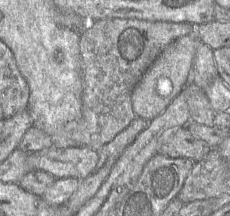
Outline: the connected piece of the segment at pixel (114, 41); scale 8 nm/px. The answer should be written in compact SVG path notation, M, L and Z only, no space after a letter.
M110 18L89 22L79 42L83 91L81 116L73 129L73 140L76 146L87 146L99 150L124 130L135 118L132 92L145 71L170 43L194 32L195 26L190 23L145 21L134 18Z

